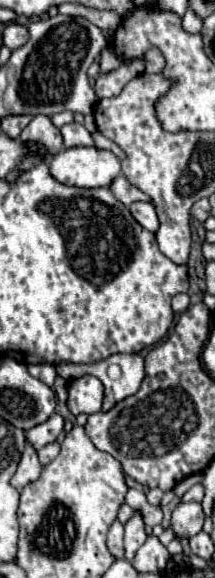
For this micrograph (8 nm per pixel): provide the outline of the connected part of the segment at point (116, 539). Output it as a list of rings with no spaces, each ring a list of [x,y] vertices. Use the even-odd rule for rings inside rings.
[[[118,519],[112,523],[110,533],[108,533],[108,549],[114,557],[118,559],[124,557],[124,527]]]

